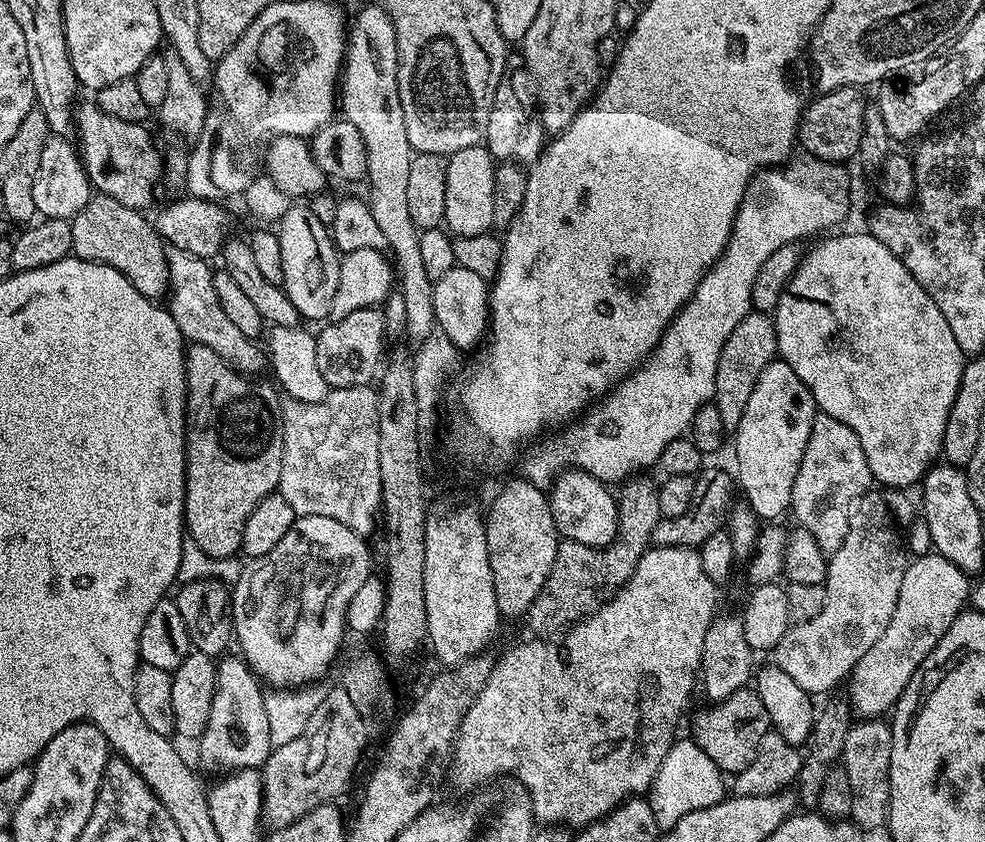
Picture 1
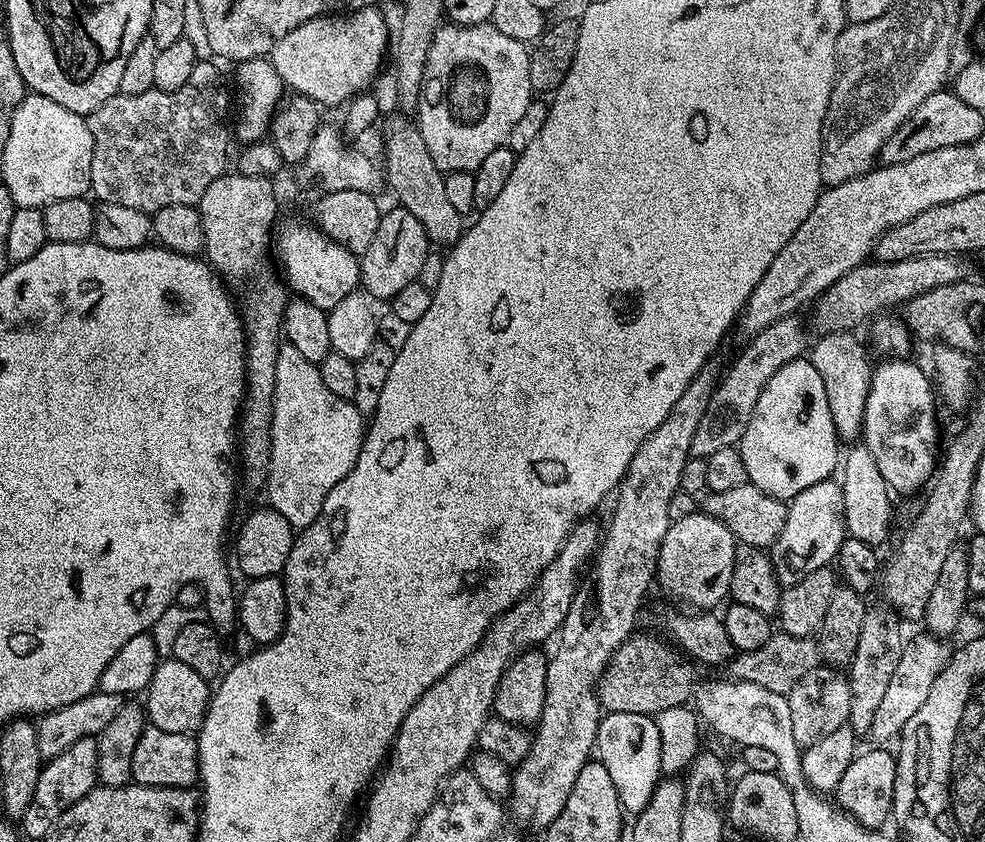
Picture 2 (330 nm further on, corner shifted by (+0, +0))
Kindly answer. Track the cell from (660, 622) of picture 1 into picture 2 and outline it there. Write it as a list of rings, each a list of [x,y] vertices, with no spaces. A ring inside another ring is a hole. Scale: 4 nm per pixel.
[[[703,510],[686,514],[686,518],[672,521],[666,530],[666,538],[662,538],[662,546],[658,550],[656,563],[656,580],[676,600],[684,604],[693,604],[696,610],[712,610],[715,604],[723,605],[730,590],[730,574],[734,574],[734,550],[738,541],[730,530],[718,522],[718,518],[706,515]]]

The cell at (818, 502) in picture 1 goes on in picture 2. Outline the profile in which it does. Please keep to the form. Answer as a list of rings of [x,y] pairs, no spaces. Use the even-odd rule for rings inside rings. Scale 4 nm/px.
[[[825,332],[820,341],[810,348],[810,359],[814,370],[822,377],[826,386],[826,402],[830,402],[830,418],[834,418],[834,430],[841,441],[847,442],[861,435],[864,430],[866,398],[870,394],[873,361],[868,361],[868,352],[852,332]]]

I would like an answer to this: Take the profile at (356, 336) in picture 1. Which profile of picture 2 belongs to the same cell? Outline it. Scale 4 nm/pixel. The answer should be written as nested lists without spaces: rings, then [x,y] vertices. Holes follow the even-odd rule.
[[[393,206],[385,211],[378,222],[378,230],[374,233],[374,242],[370,242],[370,250],[359,257],[360,284],[363,291],[373,301],[391,301],[398,290],[406,290],[406,286],[417,283],[420,279],[422,262],[426,262],[430,251],[430,241],[426,230],[422,230],[422,222],[410,214],[410,210]]]

